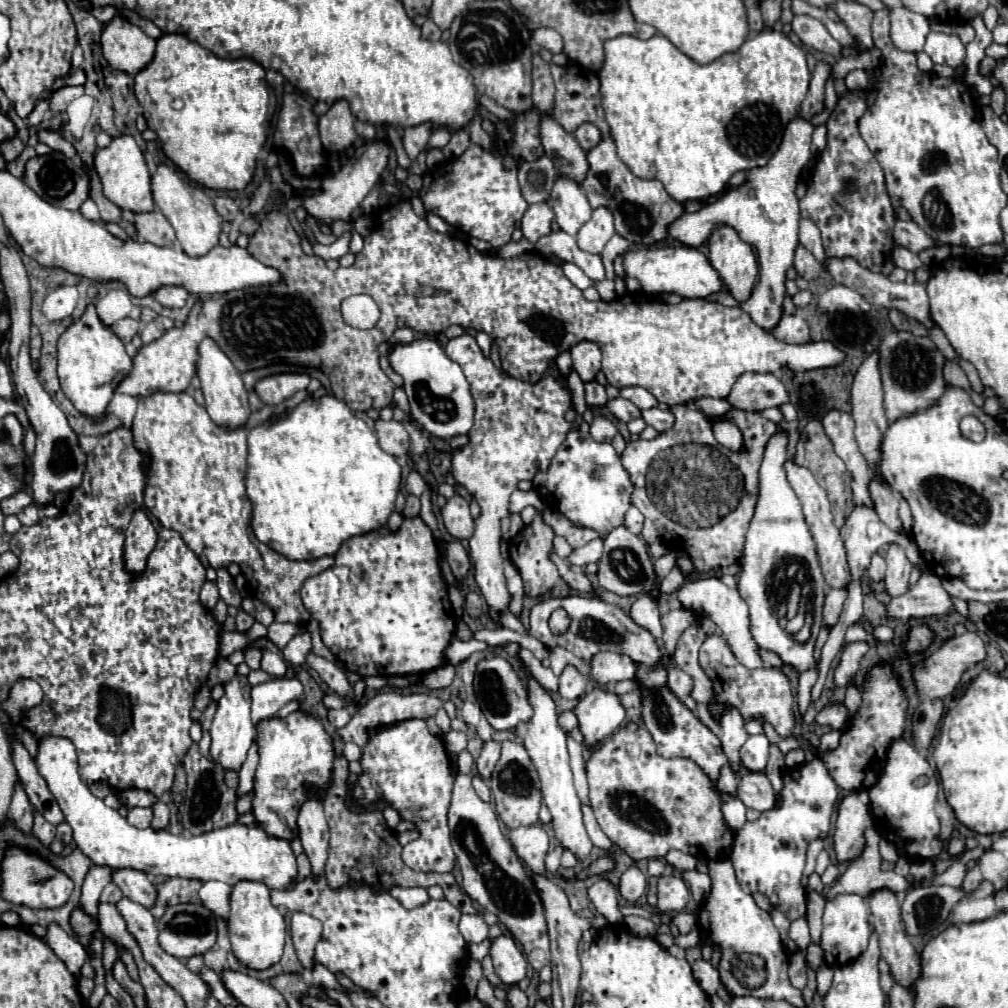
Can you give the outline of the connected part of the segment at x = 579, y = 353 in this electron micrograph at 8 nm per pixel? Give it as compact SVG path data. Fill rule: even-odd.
M579 342L571 348L573 370L579 374L583 382L595 380L597 372L601 370L601 350L593 342Z

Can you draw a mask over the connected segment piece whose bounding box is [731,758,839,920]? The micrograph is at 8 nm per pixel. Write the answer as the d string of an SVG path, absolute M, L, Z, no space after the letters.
M819 758L787 770L783 774L783 782L785 786L781 790L781 808L763 812L755 822L747 822L741 830L735 832L731 862L745 892L765 894L773 908L781 910L789 920L797 920L805 916L807 910L805 888L801 884L805 852L809 842L813 842L815 838L825 838L829 834L831 814L835 810L839 790Z

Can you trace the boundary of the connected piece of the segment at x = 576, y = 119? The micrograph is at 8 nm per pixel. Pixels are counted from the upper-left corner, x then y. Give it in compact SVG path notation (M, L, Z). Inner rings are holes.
M553 64L551 72L553 72L553 78L555 78L555 88L557 88L555 108L553 108L555 120L559 120L559 124L571 134L575 132L575 128L579 128L579 124L591 122L601 130L603 138L609 138L609 126L605 122L605 114L603 114L603 108L601 108L601 94L599 94L597 74L589 72L589 84L587 84L587 78L581 72L581 68L575 68L573 64L567 64L567 66L555 66ZM587 92L589 92L589 96L587 96Z

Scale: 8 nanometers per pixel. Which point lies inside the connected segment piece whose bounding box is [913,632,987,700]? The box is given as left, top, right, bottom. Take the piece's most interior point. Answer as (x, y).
(938, 675)

